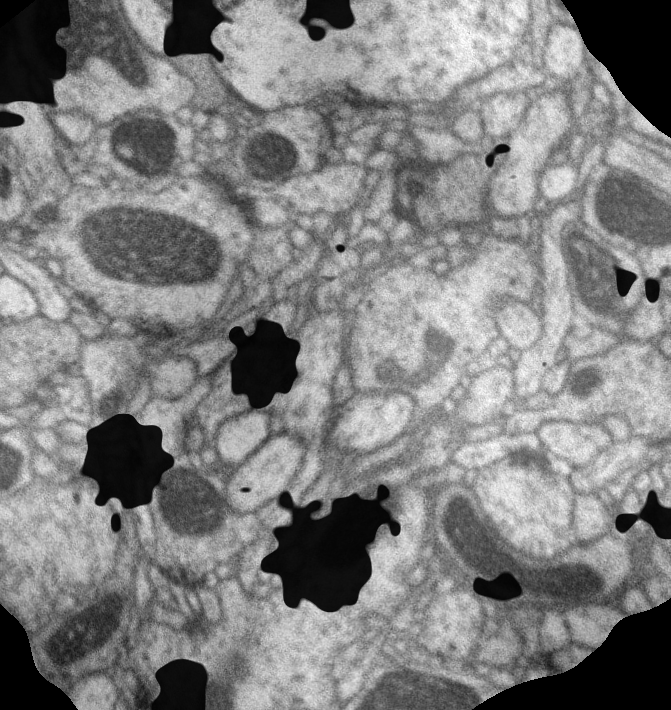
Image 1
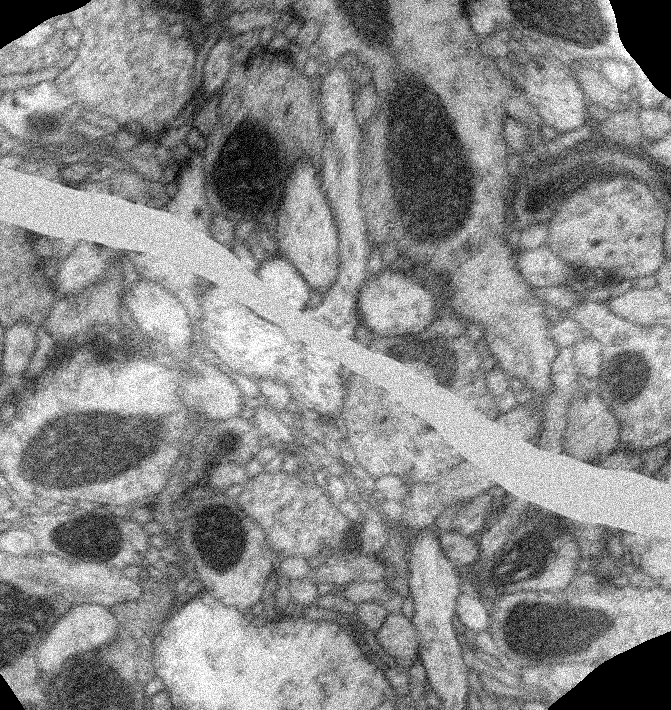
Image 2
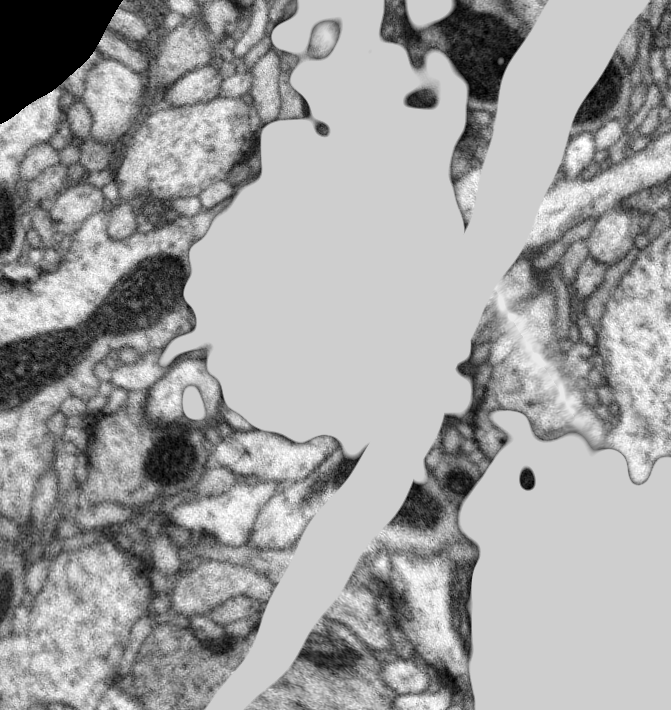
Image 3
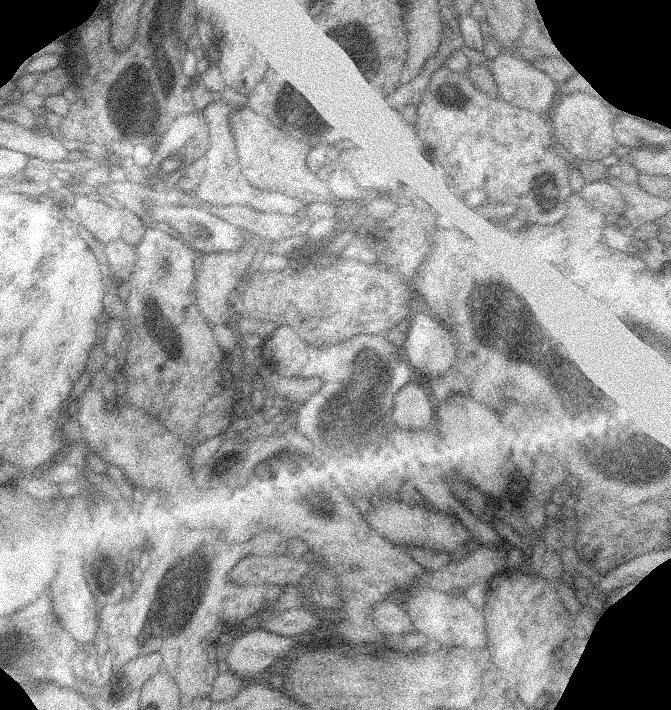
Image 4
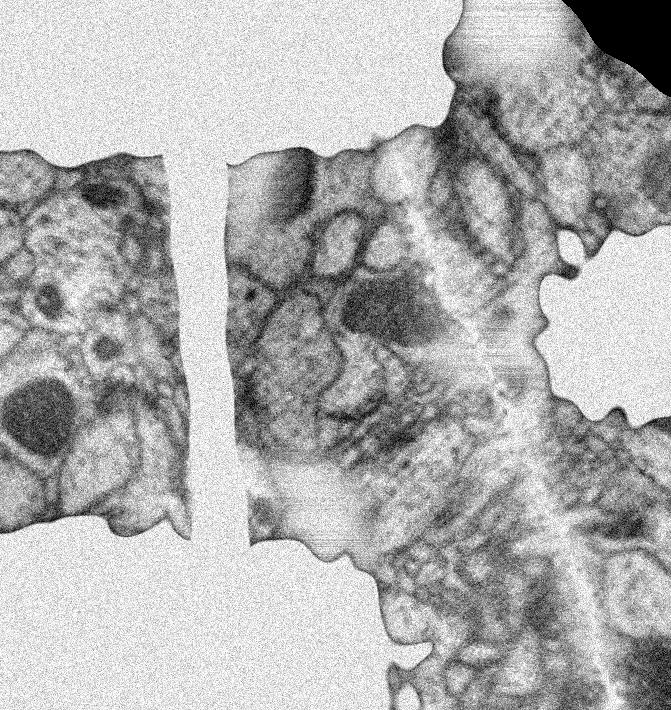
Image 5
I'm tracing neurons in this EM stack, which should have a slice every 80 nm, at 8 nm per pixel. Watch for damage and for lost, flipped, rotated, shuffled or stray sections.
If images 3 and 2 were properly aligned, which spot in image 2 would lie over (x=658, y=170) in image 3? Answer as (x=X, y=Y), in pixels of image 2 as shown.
(x=441, y=681)

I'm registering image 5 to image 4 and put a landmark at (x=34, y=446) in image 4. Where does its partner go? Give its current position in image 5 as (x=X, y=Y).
(x=470, y=610)

